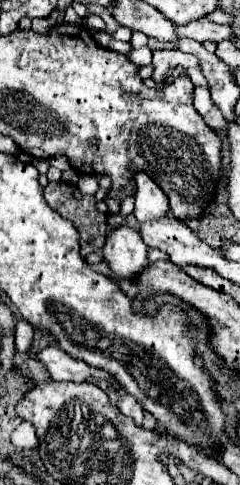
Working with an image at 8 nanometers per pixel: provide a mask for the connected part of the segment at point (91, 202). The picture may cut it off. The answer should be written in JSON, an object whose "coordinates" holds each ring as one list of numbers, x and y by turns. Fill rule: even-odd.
{"coordinates":[[56,181,48,183,44,197,52,209,56,209,80,229,84,257,102,249,108,235,108,215,96,209,94,195,84,195,76,185]]}

